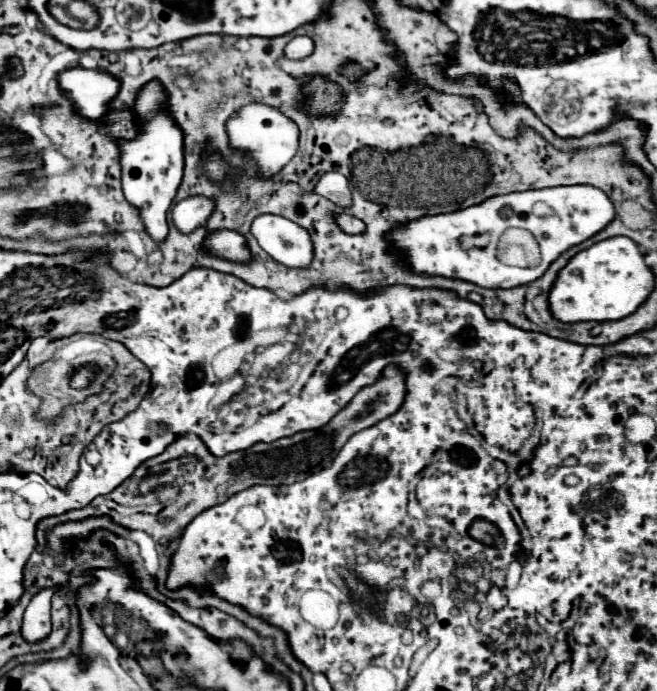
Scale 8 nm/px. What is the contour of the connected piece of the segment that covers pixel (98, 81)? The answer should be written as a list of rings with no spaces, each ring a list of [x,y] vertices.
[[[76,65],[58,73],[58,87],[72,101],[72,107],[80,117],[100,121],[110,113],[110,103],[120,91],[120,81],[104,69]]]

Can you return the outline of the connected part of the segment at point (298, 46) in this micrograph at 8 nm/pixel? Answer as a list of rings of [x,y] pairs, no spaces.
[[[294,37],[284,49],[286,59],[306,59],[312,53],[314,53],[314,41],[310,37]]]

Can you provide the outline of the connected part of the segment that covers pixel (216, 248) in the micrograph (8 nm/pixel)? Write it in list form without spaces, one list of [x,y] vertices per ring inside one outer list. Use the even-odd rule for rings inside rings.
[[[216,231],[210,233],[204,241],[204,247],[218,257],[228,261],[250,261],[250,251],[246,249],[246,239],[234,231]]]

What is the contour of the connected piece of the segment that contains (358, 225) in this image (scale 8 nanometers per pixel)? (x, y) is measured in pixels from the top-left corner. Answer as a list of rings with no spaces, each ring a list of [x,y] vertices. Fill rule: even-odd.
[[[348,213],[336,215],[334,221],[336,221],[336,225],[338,225],[344,233],[348,233],[348,235],[358,235],[358,233],[364,233],[364,231],[366,231],[366,223],[360,221],[360,219],[356,219],[354,215],[348,215]]]

